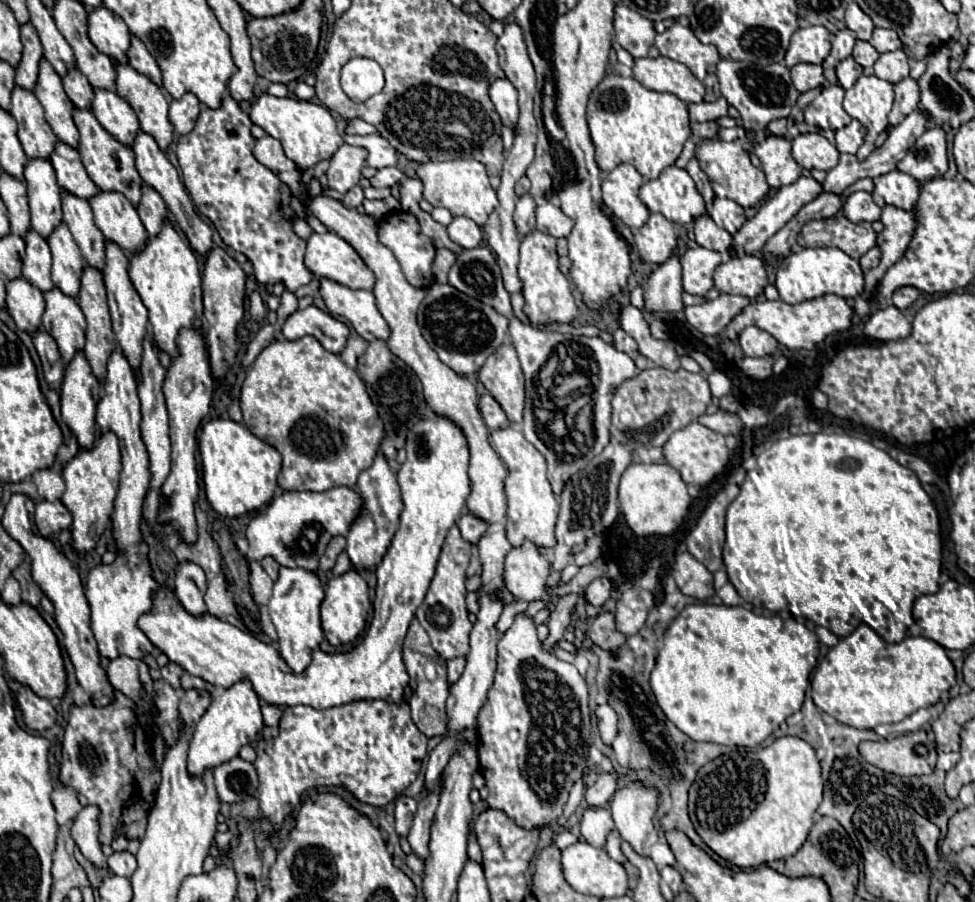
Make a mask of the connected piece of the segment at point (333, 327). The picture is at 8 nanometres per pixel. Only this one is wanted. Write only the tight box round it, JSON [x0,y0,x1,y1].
[282,305,350,355]

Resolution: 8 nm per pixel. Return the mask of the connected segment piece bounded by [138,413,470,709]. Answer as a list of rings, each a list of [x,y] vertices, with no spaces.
[[[430,413],[426,419],[420,419],[408,431],[406,453],[408,459],[398,471],[398,485],[404,503],[400,527],[388,553],[376,569],[378,585],[374,619],[366,631],[366,637],[354,651],[328,655],[316,649],[312,651],[312,663],[306,671],[294,673],[272,645],[262,643],[260,639],[214,615],[206,613],[204,617],[194,617],[184,611],[176,595],[166,585],[154,593],[154,609],[140,617],[138,627],[158,649],[168,655],[170,661],[178,663],[190,675],[202,677],[204,681],[224,689],[246,679],[252,683],[260,699],[278,707],[310,705],[314,709],[328,709],[358,699],[402,703],[404,687],[410,681],[402,663],[402,643],[410,627],[412,613],[416,613],[424,601],[428,585],[434,577],[444,537],[462,515],[470,495],[470,451],[464,431],[452,419],[438,413]]]

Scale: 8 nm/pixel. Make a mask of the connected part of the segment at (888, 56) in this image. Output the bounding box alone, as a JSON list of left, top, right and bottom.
[874,51,910,83]

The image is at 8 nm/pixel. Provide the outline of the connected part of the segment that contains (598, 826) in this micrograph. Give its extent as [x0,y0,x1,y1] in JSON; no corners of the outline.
[580,807,614,847]

